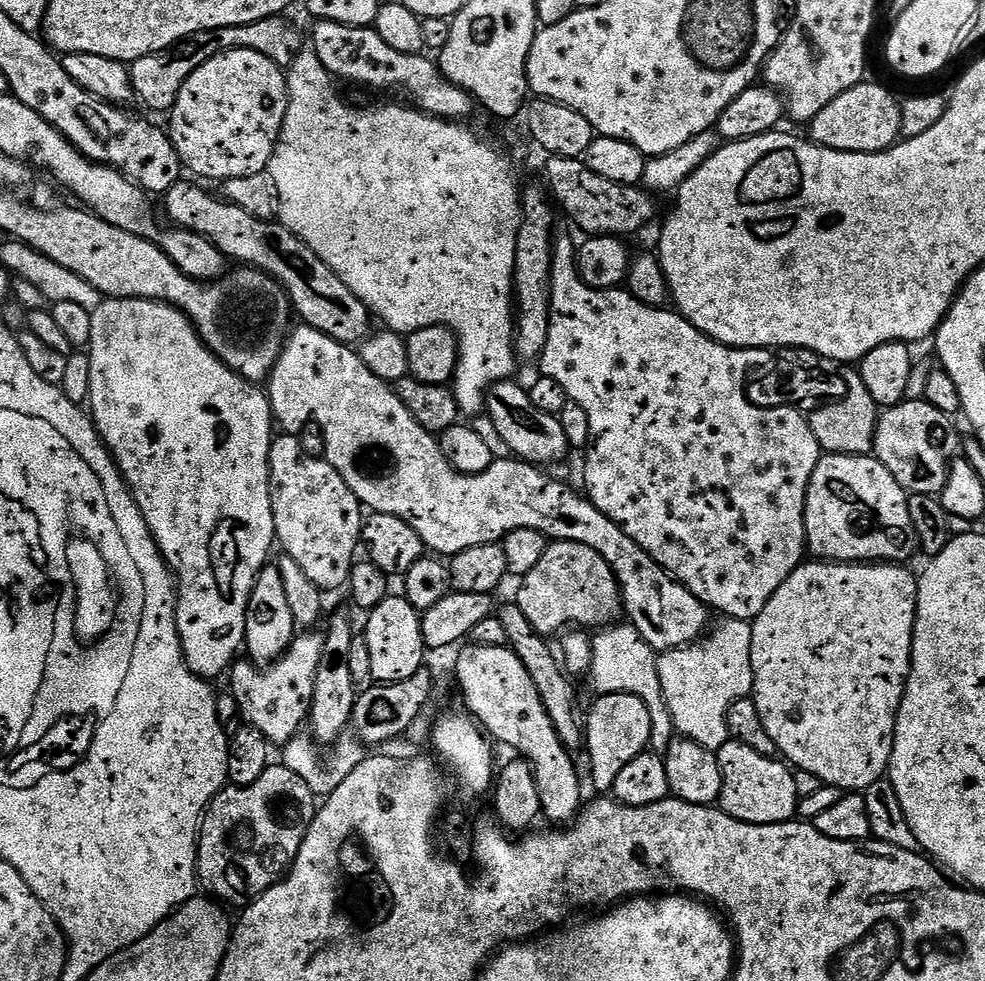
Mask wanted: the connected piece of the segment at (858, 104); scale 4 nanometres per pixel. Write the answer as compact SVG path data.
M856 84L846 94L838 94L810 121L813 144L839 152L885 152L901 139L902 104L888 88L880 84Z

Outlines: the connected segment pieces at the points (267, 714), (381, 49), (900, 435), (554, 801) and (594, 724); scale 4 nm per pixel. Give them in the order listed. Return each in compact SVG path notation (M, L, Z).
M308 630L297 635L293 639L292 645L288 647L283 656L274 663L257 667L251 660L240 658L233 663L230 669L232 676L232 696L236 699L236 704L240 707L240 712L245 716L247 723L251 727L257 728L265 736L269 745L287 746L289 742L301 735L303 726L309 719L312 711L312 699L314 698L315 682L318 678L318 668L324 660L324 636L316 630Z
M321 20L315 27L312 36L310 32L310 47L333 77L361 84L364 88L373 88L376 92L397 92L412 103L409 105L413 109L442 120L455 121L464 118L460 116L471 114L474 108L472 97L458 86L445 81L435 59L424 54L402 54L393 50L386 46L386 42L382 42L375 27L351 28L329 20Z
M925 399L905 400L903 404L895 404L879 413L873 453L882 466L894 474L905 492L912 496L939 497L947 486L949 465L962 448L962 439L952 423L953 417L930 406Z
M473 644L467 647L456 660L456 678L467 713L495 743L518 749L517 753L532 764L543 817L556 826L571 823L584 804L580 776L573 755L560 740L532 676L511 647Z
M606 693L597 695L592 710L586 718L586 749L588 764L592 767L592 784L598 794L608 794L626 762L634 762L641 754L649 751L651 742L651 716L646 703L634 694Z

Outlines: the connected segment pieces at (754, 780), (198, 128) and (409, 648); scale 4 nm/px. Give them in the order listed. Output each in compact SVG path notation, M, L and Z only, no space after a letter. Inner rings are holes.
M734 739L719 748L716 761L722 770L718 804L726 814L747 824L785 824L797 815L796 777L787 763L758 754L758 750L750 750L750 746Z
M232 48L229 52L220 52L210 62L198 66L182 86L172 107L166 131L172 137L174 150L180 156L181 165L188 168L201 181L232 180L239 182L259 172L266 172L276 149L276 140L286 118L288 105L288 78L285 69L279 68L266 54L254 50Z
M392 594L389 595L388 599L383 600L377 608L371 609L367 616L368 625L362 632L362 639L370 650L370 670L372 671L373 681L377 685L397 684L398 682L406 682L406 678L414 678L414 674L418 674L418 670L425 667L426 664L426 661L424 661L426 645L422 634L421 613L417 612L414 606L410 606L410 602L405 600L403 595Z

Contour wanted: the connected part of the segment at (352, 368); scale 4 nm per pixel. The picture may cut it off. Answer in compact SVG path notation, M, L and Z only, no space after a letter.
M305 327L303 331L304 344L285 343L266 381L266 395L272 403L272 415L275 423L279 427L281 424L284 427L281 429L288 434L300 434L308 423L320 427L324 435L323 455L328 464L334 466L338 474L342 474L342 482L350 486L365 509L373 508L371 511L381 516L402 518L402 522L409 524L422 538L425 549L444 558L457 556L460 552L483 544L500 544L505 536L516 530L538 530L552 542L565 540L590 546L612 565L620 584L622 608L629 616L627 619L657 653L664 654L685 647L684 635L699 630L706 613L705 605L683 584L659 568L654 558L650 558L650 554L646 554L646 550L642 550L642 546L638 546L630 534L606 518L606 514L602 514L602 510L598 510L591 500L551 480L544 473L547 471L537 465L526 464L515 458L493 459L491 466L477 476L457 472L441 450L439 439L423 428L414 414L410 414L410 410L396 395L393 385L370 374L359 351L331 340L313 328Z

